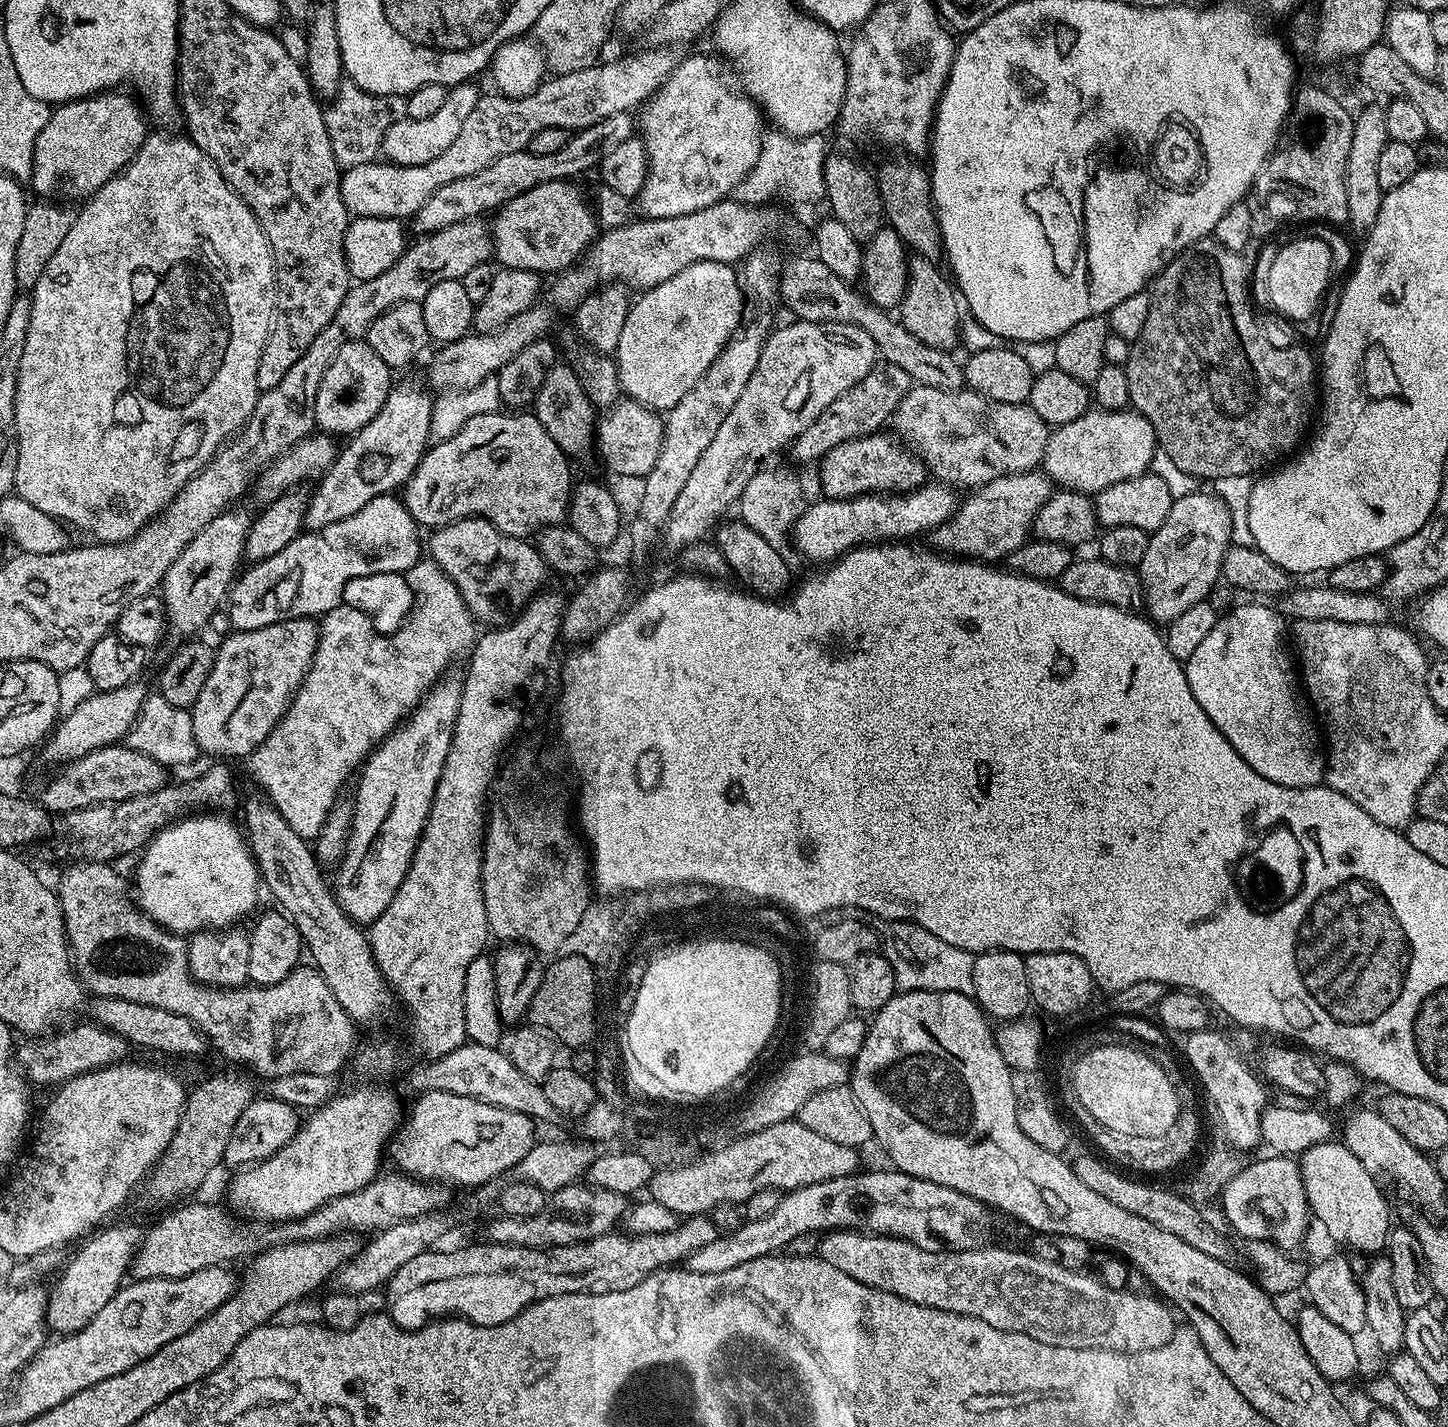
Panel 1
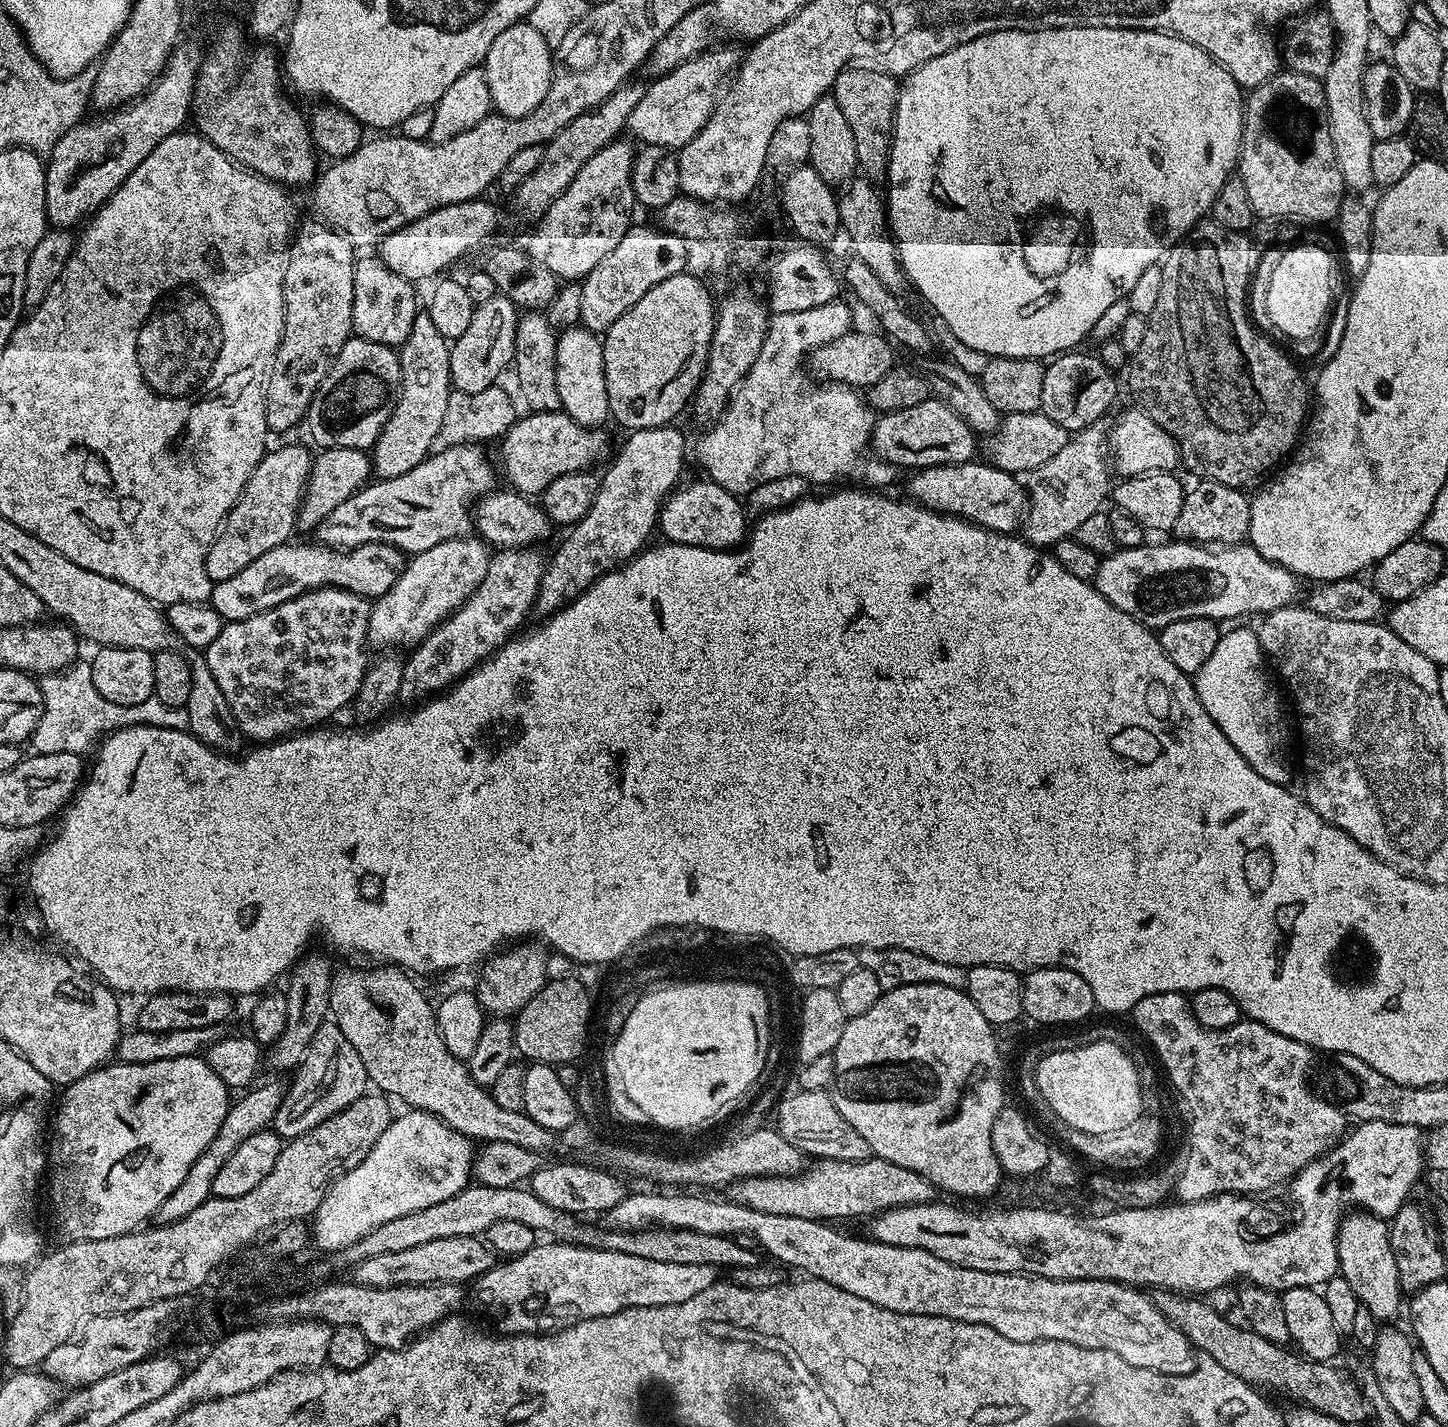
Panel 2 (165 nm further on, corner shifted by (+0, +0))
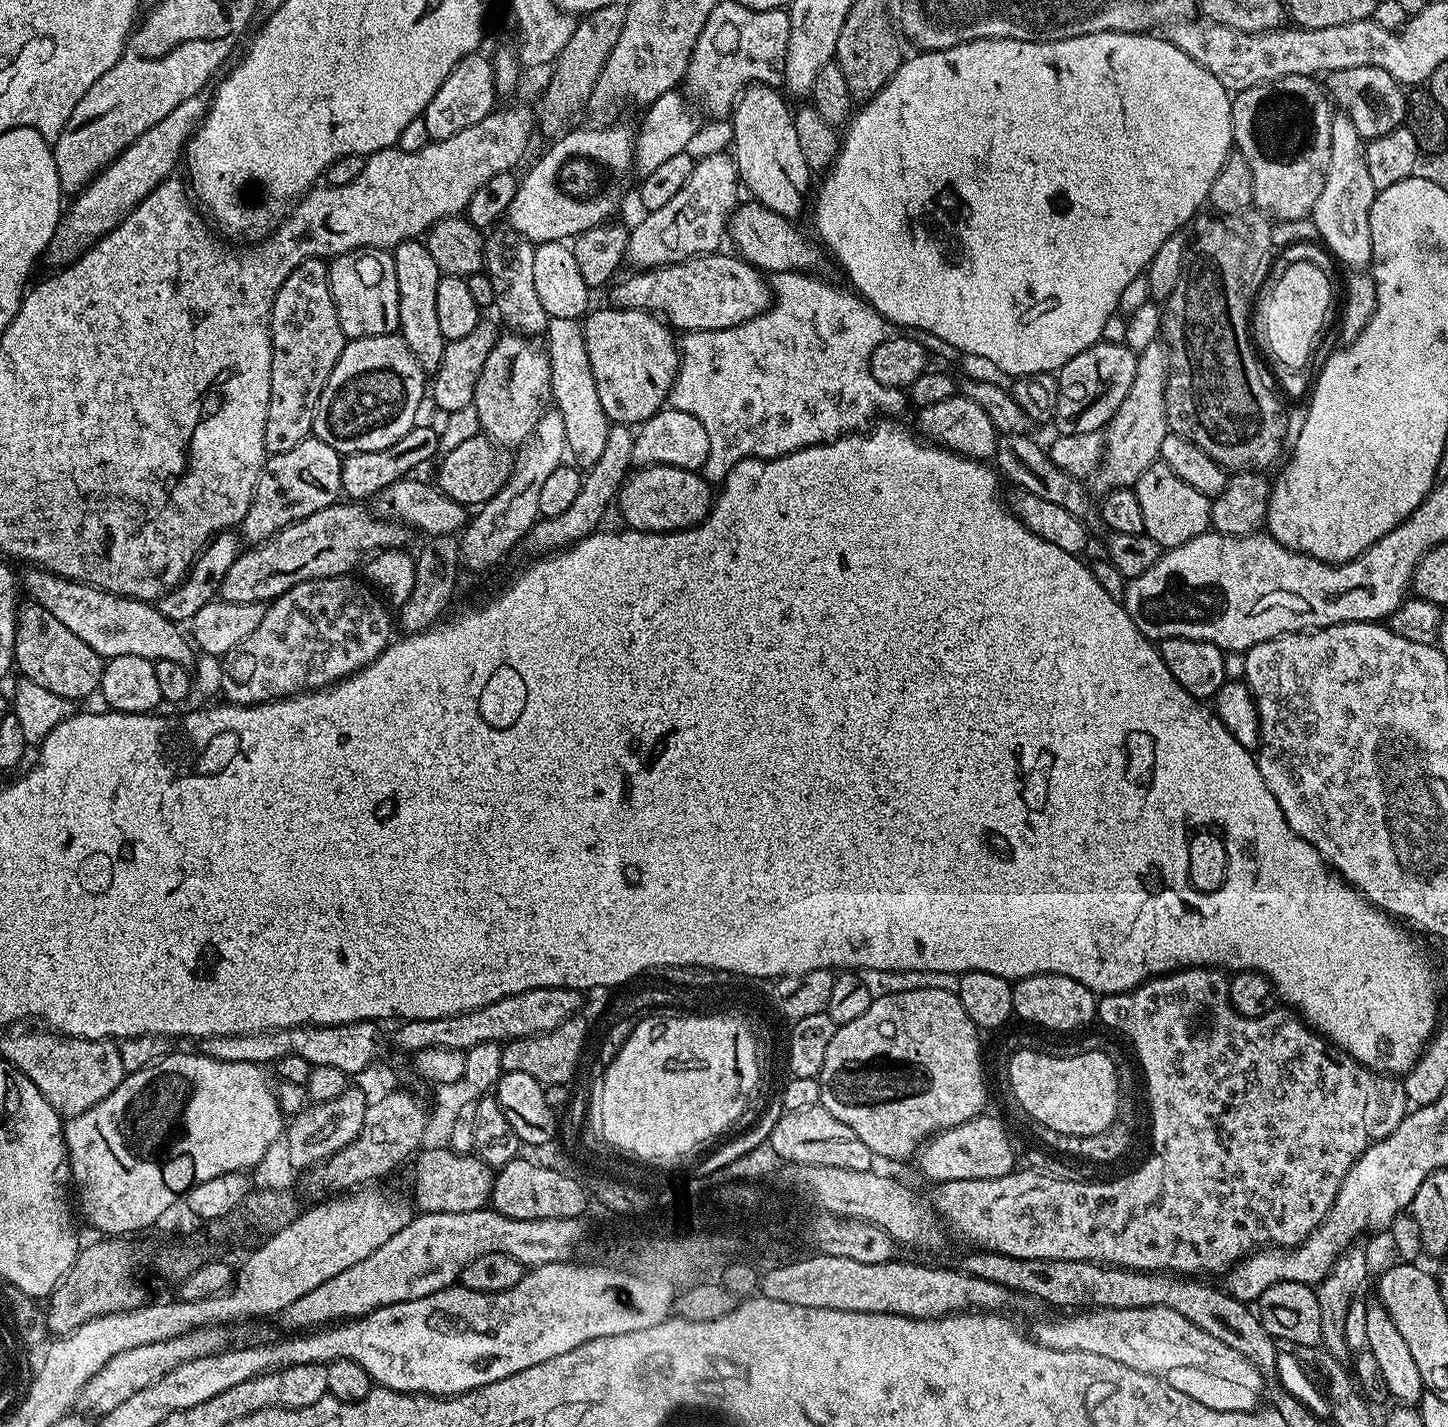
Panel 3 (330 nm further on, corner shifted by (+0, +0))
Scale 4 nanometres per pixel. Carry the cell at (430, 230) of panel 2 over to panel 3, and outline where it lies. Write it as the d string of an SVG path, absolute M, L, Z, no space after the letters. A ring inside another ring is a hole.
M612 124L609 128L576 128L565 131L559 138L553 139L552 144L548 148L548 153L529 170L525 176L519 177L520 185L518 186L518 194L514 194L514 202L510 202L506 213L507 227L518 230L518 234L522 234L526 239L531 240L533 244L539 245L544 243L554 243L556 241L568 242L573 238L582 235L586 230L590 230L594 226L605 223L609 219L608 216L620 204L620 199L624 196L624 191L628 188L628 175L631 177L634 172L634 132L628 129L624 124Z

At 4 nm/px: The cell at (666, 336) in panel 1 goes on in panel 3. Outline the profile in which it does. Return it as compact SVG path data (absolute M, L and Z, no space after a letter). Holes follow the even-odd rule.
M607 307L600 308L597 312L589 311L582 320L590 370L593 371L602 410L609 421L612 424L639 426L665 407L667 398L672 393L672 383L676 381L676 372L680 369L678 340L677 337L672 337L673 329L661 317L651 312L644 312L641 308Z

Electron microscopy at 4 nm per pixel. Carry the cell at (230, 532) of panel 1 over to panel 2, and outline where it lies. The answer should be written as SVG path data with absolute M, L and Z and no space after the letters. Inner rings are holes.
M300 444L274 448L265 451L239 502L232 507L232 513L206 554L206 574L214 582L238 574L268 550L289 543L293 539L292 531L297 531L298 513L312 474L314 456Z

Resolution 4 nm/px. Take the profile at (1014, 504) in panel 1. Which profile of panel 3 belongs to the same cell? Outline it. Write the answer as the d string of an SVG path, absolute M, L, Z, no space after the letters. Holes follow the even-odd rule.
M1157 342L1146 346L1136 357L1134 382L1130 382L1130 391L1126 398L1122 398L1122 406L1118 406L1112 415L1112 421L1106 425L1104 432L1104 457L1100 460L1100 467L1094 473L1094 481L1103 490L1114 488L1132 488L1146 474L1152 464L1160 460L1162 438L1170 434L1168 415L1166 414L1166 386L1168 385L1168 349L1163 343Z

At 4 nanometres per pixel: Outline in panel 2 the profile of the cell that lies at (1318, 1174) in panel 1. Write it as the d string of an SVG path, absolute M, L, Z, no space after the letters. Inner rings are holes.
M1352 1210L1340 1222L1336 1235L1336 1257L1340 1263L1339 1275L1350 1282L1350 1290L1362 1306L1370 1310L1379 1322L1392 1322L1400 1312L1400 1283L1398 1262L1394 1262L1394 1250L1388 1237L1389 1225L1381 1217L1367 1210Z

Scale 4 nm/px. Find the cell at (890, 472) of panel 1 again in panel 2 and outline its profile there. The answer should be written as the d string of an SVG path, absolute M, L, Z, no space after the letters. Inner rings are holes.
M930 398L926 402L918 402L918 406L906 406L906 410L894 410L893 412L883 413L877 419L874 430L872 431L871 451L880 459L895 464L897 469L919 470L922 468L933 468L939 464L966 464L973 459L976 452L977 433L972 431L950 406L946 406L942 401Z

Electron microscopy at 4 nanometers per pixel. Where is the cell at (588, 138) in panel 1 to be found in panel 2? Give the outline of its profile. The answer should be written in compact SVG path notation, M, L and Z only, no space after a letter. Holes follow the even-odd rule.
M716 46L707 52L701 52L693 60L682 62L665 76L655 77L651 81L652 85L649 83L645 87L638 106L630 110L627 135L637 136L641 145L653 144L673 150L684 148L712 116L722 92L720 83L728 75L729 79L737 68L738 52L736 56L734 49Z

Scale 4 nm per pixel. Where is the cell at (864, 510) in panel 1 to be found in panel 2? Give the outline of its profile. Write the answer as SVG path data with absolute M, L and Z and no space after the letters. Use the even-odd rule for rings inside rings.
M991 462L976 464L939 464L933 468L922 468L911 473L907 495L915 503L932 512L943 512L946 516L959 516L969 524L976 524L990 532L1012 534L1021 527L1028 507L1028 493L1013 473L995 468Z

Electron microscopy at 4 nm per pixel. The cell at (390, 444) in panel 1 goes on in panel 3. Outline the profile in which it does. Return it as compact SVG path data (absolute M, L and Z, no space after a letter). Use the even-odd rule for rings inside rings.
M419 239L403 240L392 252L394 270L398 274L398 335L410 346L410 354L418 358L425 373L434 374L440 368L445 339L438 326L438 282L442 273L430 250Z

